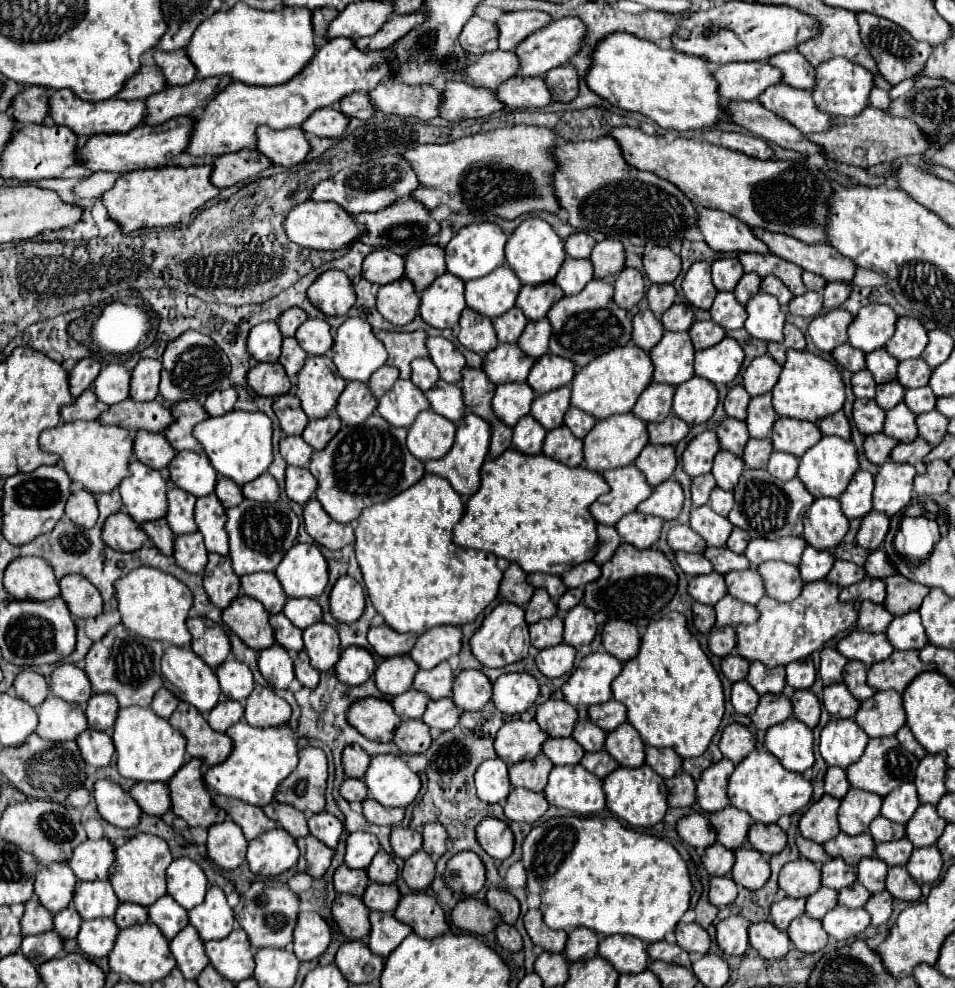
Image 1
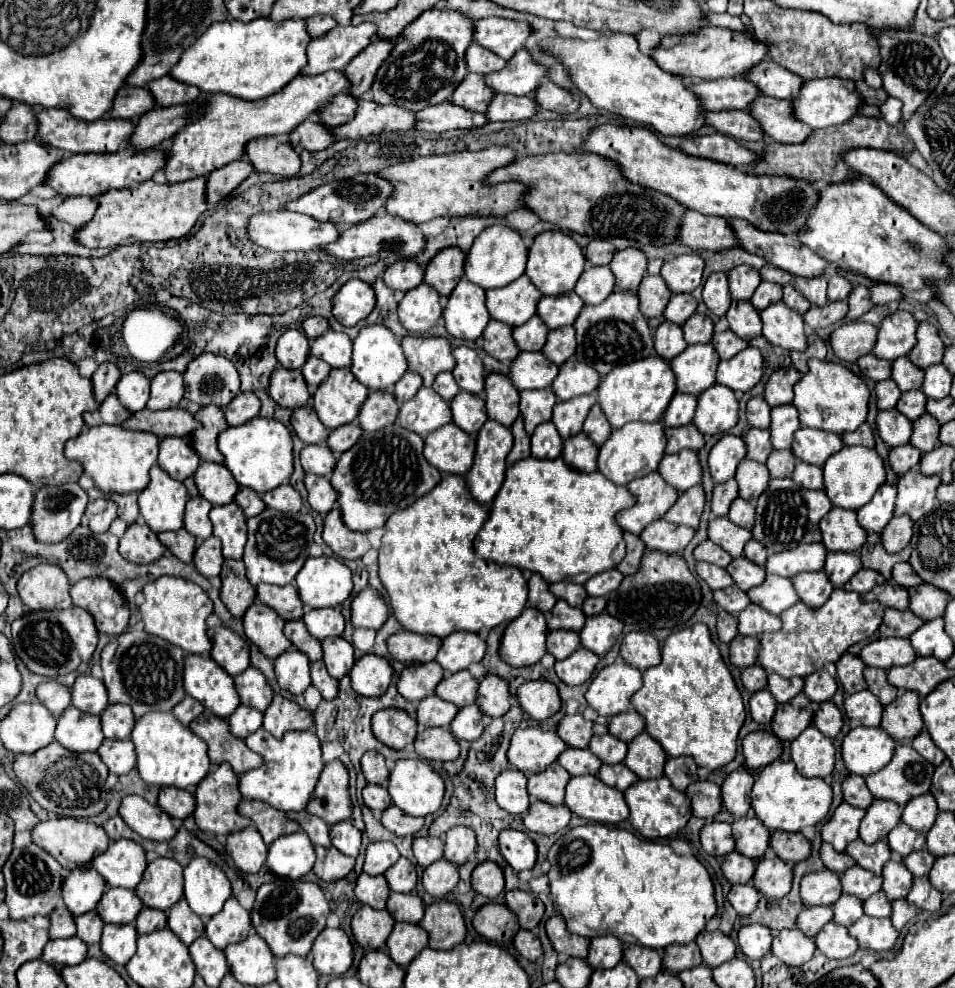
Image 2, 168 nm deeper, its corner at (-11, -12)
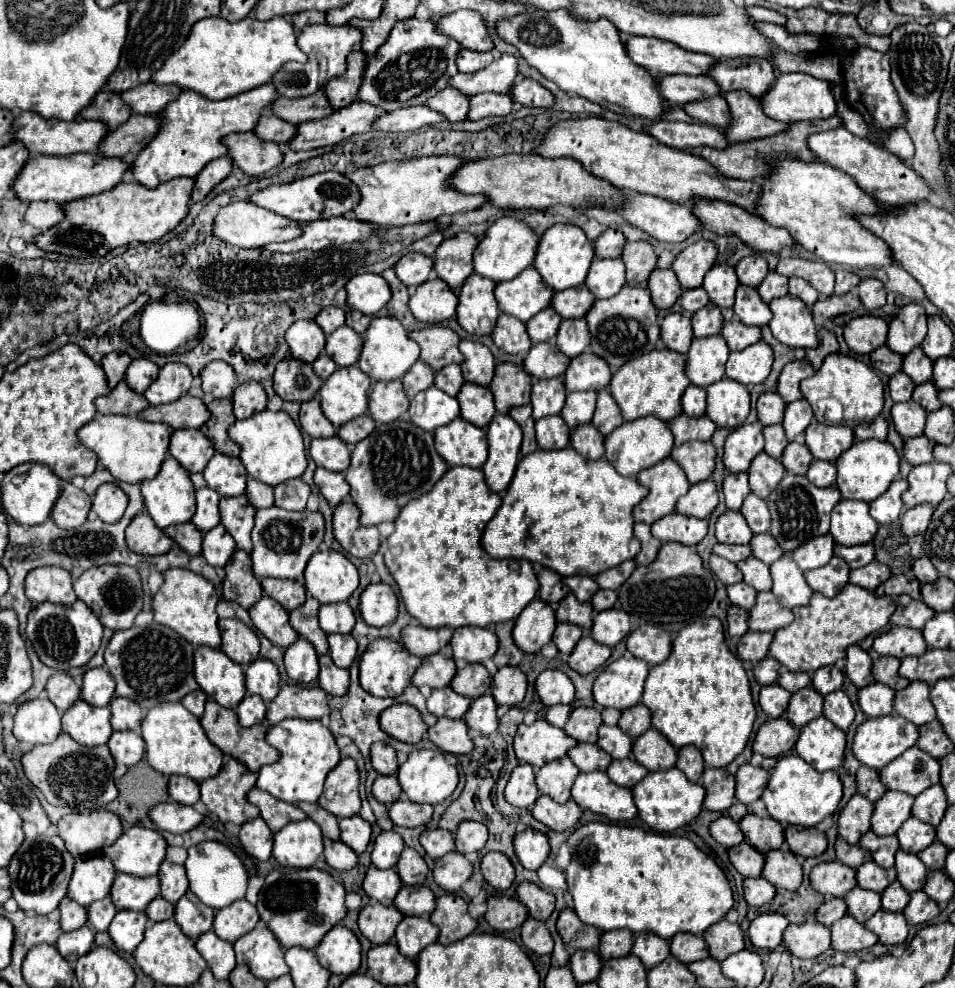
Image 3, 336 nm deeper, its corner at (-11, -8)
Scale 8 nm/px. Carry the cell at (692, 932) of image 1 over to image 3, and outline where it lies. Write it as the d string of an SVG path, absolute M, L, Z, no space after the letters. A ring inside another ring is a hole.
M718 921L716 925L710 925L702 939L706 941L710 949L710 957L716 961L724 961L736 951L744 949L744 933L738 923L728 923L728 921Z

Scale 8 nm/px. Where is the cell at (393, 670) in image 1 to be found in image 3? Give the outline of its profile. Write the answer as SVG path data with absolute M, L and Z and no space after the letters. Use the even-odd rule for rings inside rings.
M434 653L434 655L422 659L420 669L416 669L416 673L412 675L412 685L416 685L416 687L432 685L430 689L448 687L454 673L456 673L454 659L448 653Z

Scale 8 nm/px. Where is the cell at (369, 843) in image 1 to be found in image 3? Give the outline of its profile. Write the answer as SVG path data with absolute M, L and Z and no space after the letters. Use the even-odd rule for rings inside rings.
M382 831L372 849L372 863L380 869L390 869L398 863L400 857L400 835L396 831Z

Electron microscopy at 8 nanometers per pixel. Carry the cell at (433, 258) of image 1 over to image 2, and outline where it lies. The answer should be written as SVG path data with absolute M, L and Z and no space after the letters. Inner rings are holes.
M460 247L440 249L426 265L424 281L430 287L434 287L440 295L448 297L464 275L464 257L466 255L462 253Z

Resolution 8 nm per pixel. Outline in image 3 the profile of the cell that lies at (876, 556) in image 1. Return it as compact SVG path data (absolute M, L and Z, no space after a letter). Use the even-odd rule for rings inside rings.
M920 557L916 559L916 563L912 565L912 571L914 571L914 577L920 581L920 583L930 583L938 577L936 569L932 567L932 563L926 559L926 557Z

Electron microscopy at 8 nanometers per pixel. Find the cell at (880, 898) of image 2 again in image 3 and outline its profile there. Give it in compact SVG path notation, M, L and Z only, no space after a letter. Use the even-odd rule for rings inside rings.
M894 881L882 893L882 909L884 911L902 911L906 907L908 899L910 899L910 895L902 889L902 885L898 881Z

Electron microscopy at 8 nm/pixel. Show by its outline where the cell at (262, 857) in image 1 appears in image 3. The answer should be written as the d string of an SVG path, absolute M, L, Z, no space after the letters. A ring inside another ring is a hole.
M312 819L288 823L274 835L272 855L280 865L308 869L322 853L322 833Z

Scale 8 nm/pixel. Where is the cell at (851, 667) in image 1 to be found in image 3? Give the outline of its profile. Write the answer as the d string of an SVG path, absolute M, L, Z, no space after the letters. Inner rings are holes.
M878 657L872 665L872 675L878 683L884 683L890 689L898 691L898 689L904 689L908 685L908 679L898 675L898 667L900 667L900 659L896 659L896 657Z

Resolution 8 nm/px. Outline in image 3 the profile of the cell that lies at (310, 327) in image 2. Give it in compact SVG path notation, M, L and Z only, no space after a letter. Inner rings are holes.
M324 307L314 321L326 335L330 335L334 329L344 325L344 311L338 307Z

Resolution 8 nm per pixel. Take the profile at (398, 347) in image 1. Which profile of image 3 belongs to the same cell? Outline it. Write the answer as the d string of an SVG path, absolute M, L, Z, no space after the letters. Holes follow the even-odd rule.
M426 327L408 333L420 345L420 361L430 365L434 371L450 363L462 363L464 357L458 351L458 335L446 327Z

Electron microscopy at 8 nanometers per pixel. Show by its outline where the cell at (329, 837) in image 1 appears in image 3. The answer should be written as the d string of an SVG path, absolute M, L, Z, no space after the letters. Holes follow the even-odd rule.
M360 815L340 819L340 841L354 849L354 853L364 853L370 841L370 823L364 821Z

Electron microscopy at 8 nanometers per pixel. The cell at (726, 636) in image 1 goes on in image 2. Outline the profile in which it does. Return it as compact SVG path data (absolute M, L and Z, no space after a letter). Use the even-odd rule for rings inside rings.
M738 635L730 643L730 661L732 661L732 665L736 665L740 669L754 665L756 659L758 659L758 647L760 647L760 639L758 637Z

